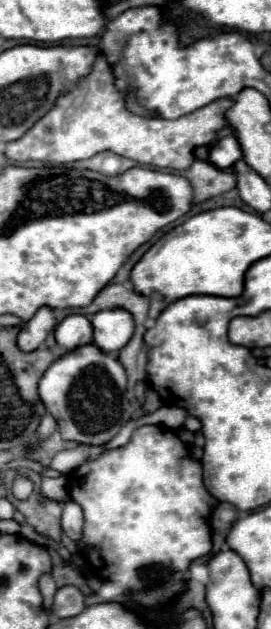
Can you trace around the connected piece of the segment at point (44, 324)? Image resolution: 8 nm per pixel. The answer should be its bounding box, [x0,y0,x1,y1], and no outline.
[18,307,56,351]

